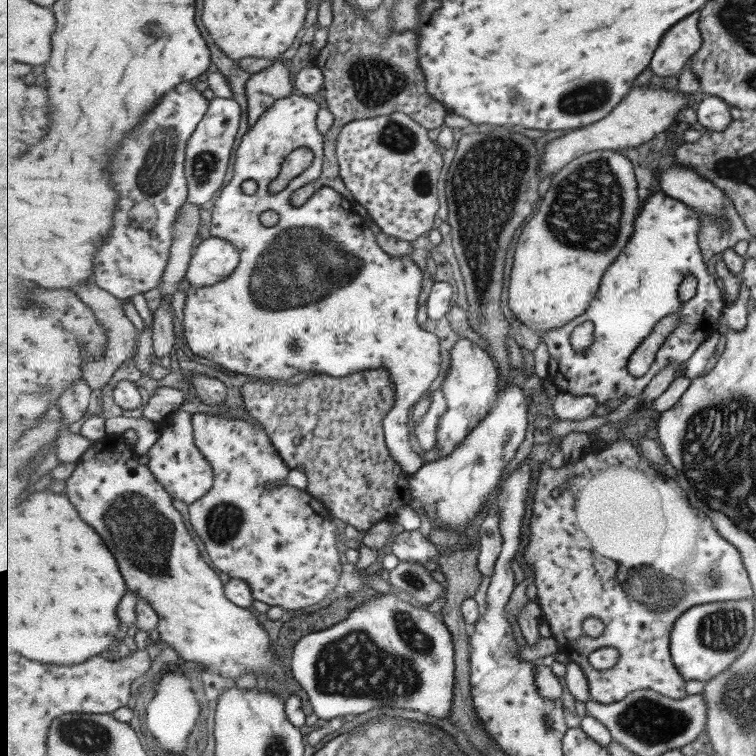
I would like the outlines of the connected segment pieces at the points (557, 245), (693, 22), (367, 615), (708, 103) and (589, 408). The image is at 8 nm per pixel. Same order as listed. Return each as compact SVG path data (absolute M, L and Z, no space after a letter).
M600 150L590 153L573 160L570 164L567 164L553 180L549 192L545 194L543 202L541 202L541 208L539 212L533 216L533 220L525 226L525 230L521 232L519 236L519 246L516 246L517 252L514 255L513 267L510 270L510 278L508 285L508 308L511 310L516 319L520 320L523 324L528 326L532 331L538 333L539 338L543 338L545 332L561 328L567 323L575 320L577 317L584 315L588 312L589 306L592 301L597 298L597 294L600 292L599 284L602 283L605 273L608 271L609 266L619 258L619 254L623 252L623 248L627 246L629 238L633 236L633 230L635 230L635 220L637 220L637 214L639 214L639 208L641 208L641 200L639 200L639 194L637 194L637 178L635 178L635 168L633 168L633 162L619 154L619 151L614 150Z
M701 10L677 23L661 41L650 70L657 76L680 75L704 43L699 28Z
M392 590L386 593L379 593L379 597L359 605L341 622L327 627L323 630L313 630L311 633L303 637L294 646L291 658L291 670L293 677L307 692L310 697L310 703L314 710L314 714L319 719L329 721L337 717L351 717L351 714L365 714L373 708L379 706L391 706L391 708L407 708L407 710L419 710L429 714L429 718L449 718L452 713L454 688L456 687L456 642L453 641L452 629L444 623L444 620L435 618L435 614L428 612L421 604L416 604L411 599L405 597L399 591Z
M706 95L695 107L697 120L703 128L723 132L734 121L730 108L722 98Z
M560 392L552 406L554 416L560 420L585 420L599 408L596 396L582 394L575 396L572 392Z

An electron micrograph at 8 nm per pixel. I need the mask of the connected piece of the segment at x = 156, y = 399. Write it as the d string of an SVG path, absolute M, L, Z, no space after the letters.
M159 387L144 406L143 418L153 422L162 422L168 415L181 408L183 392L171 387Z

